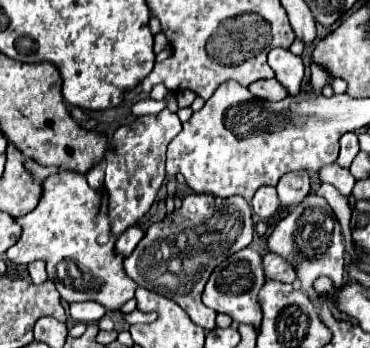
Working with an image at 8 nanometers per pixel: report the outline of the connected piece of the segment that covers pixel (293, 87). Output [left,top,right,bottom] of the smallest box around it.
[268,49,304,95]

